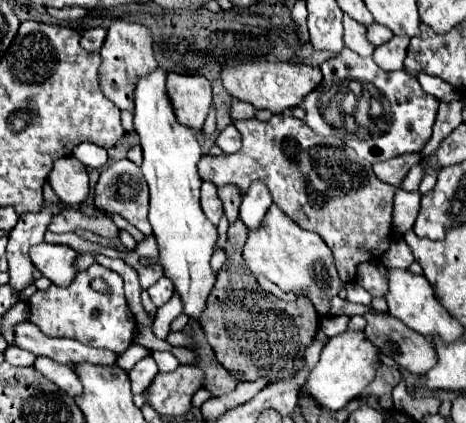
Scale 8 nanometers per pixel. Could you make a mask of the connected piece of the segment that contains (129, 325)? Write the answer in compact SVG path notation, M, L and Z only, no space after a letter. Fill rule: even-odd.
M91 265L87 271L77 273L73 283L67 287L59 287L59 285L51 285L47 291L37 291L31 299L29 299L29 309L31 309L31 321L49 337L69 337L69 339L77 339L85 345L91 347L99 347L99 349L109 349L117 355L121 355L131 343L133 343L133 335L137 329L135 317L131 315L125 295L123 295L123 279L103 267L103 265ZM93 277L101 277L109 283L111 287L111 295L103 295L91 289L91 279ZM93 311L99 311L99 317L93 317Z

